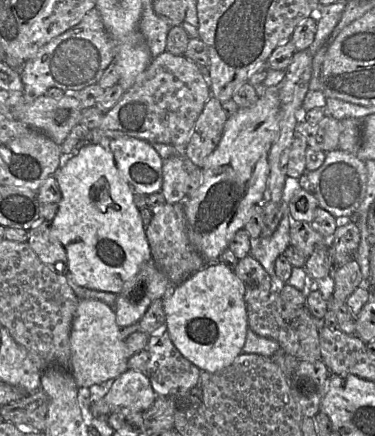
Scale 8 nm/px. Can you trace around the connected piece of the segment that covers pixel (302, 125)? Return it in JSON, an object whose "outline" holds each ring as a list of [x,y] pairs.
{"outline":[[[326,114],[317,124],[309,124],[305,120],[297,123],[295,135],[305,138],[308,147],[323,152],[338,149],[340,121]]]}

